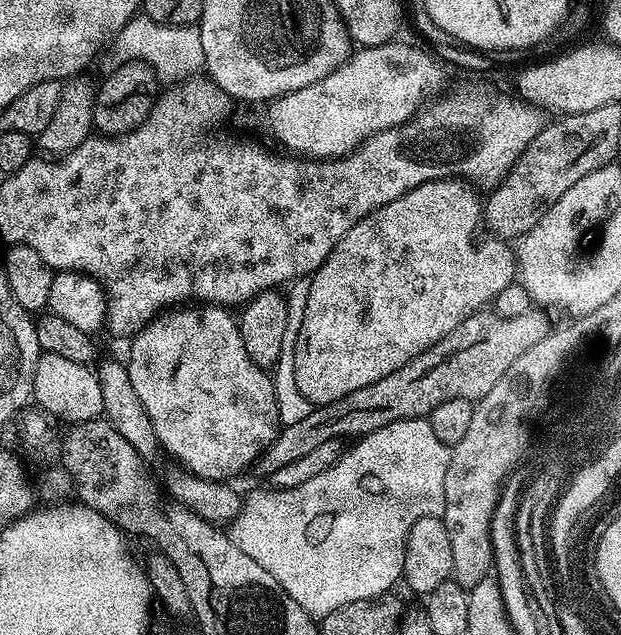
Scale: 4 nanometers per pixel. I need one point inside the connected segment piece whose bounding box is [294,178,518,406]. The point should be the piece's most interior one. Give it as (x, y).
(402, 278)

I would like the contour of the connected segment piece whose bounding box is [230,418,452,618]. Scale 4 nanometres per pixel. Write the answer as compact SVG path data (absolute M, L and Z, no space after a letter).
M426 418L395 420L390 426L359 437L353 444L356 445L349 452L347 449L330 470L309 478L302 486L268 486L265 492L245 495L240 512L230 524L234 546L238 546L242 554L250 554L313 618L329 616L338 606L346 606L346 602L391 593L404 574L404 551L410 526L414 526L418 518L444 515L444 483L452 453L449 445L434 438L434 430L430 430Z

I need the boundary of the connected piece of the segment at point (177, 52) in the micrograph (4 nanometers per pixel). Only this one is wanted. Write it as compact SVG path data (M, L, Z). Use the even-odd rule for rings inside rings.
M137 14L127 20L122 30L107 49L109 65L125 64L131 60L144 60L160 77L161 81L174 82L189 74L197 73L204 68L202 54L202 38L199 27L187 24L186 26L166 26L159 24L143 14Z

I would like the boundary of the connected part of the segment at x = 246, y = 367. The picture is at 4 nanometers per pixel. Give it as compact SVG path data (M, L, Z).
M188 306L183 310L165 311L163 314L157 315L155 320L151 320L141 332L137 332L135 336L131 337L132 349L129 350L128 357L126 357L130 383L134 385L138 399L142 401L142 406L154 426L154 434L160 439L161 447L166 452L168 450L175 461L190 469L198 478L219 480L221 482L231 481L233 479L231 476L236 476L239 472L247 473L255 464L256 459L272 445L272 439L275 438L278 431L273 377L265 369L257 366L250 358L250 354L246 354L246 346L240 337L240 325L237 317L235 315L231 316L228 312L231 311L224 306Z

